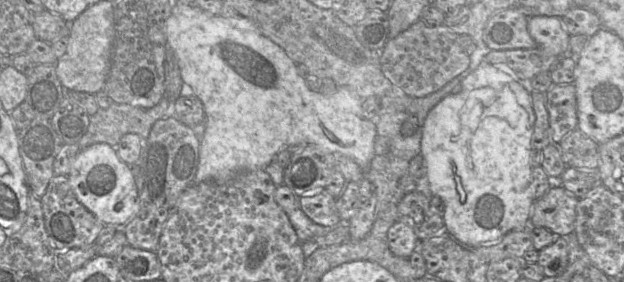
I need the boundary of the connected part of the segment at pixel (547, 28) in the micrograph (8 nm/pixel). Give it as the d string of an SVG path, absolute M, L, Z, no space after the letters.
M533 16L528 18L528 32L537 47L554 56L564 56L569 49L570 35L561 18Z

